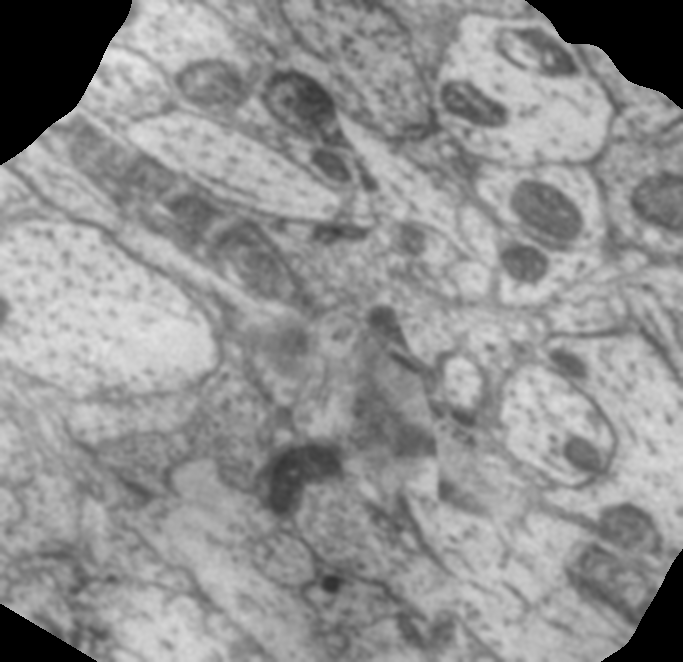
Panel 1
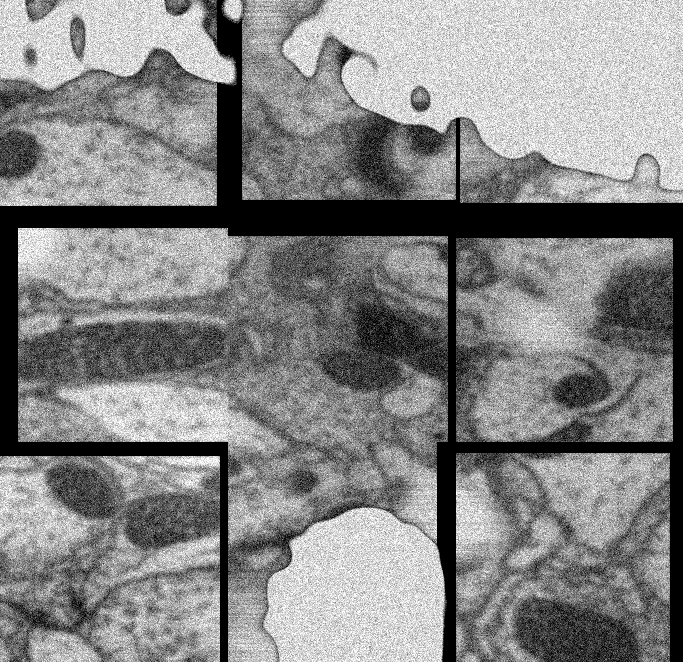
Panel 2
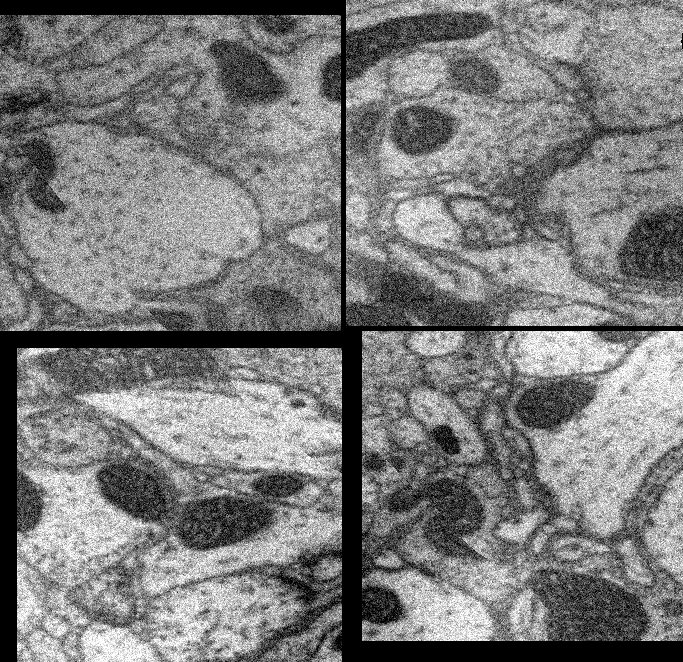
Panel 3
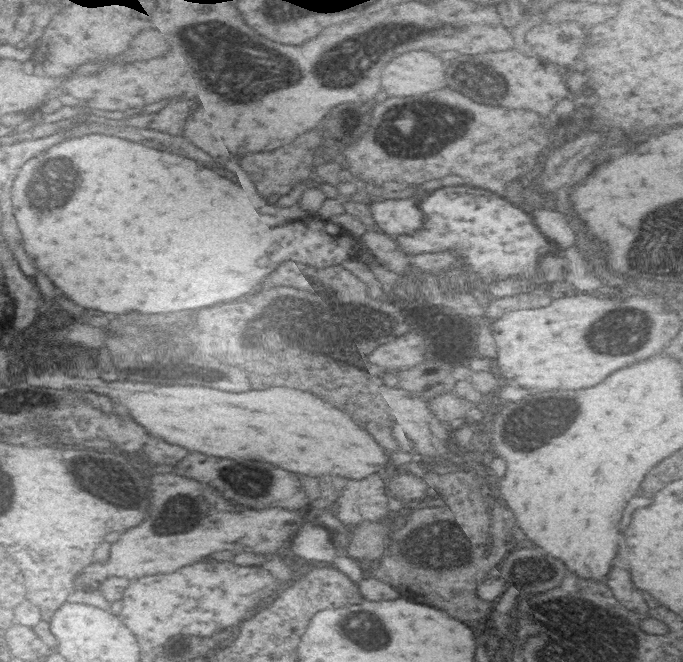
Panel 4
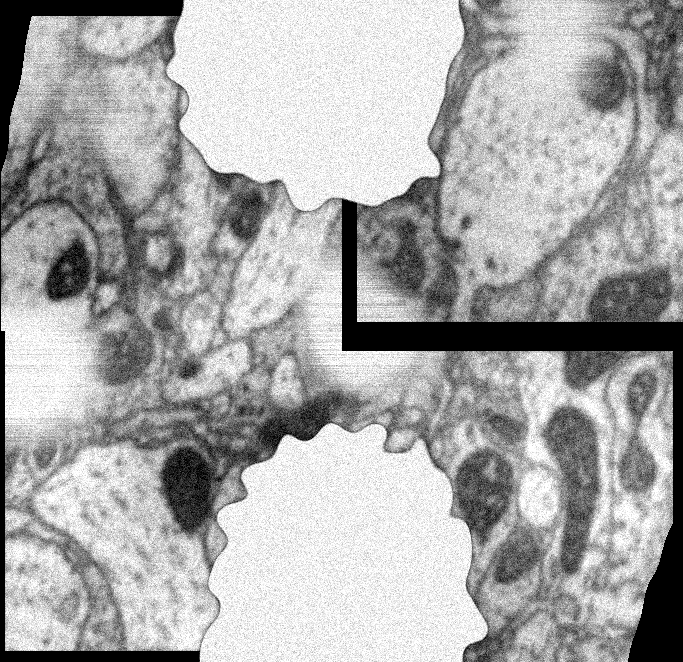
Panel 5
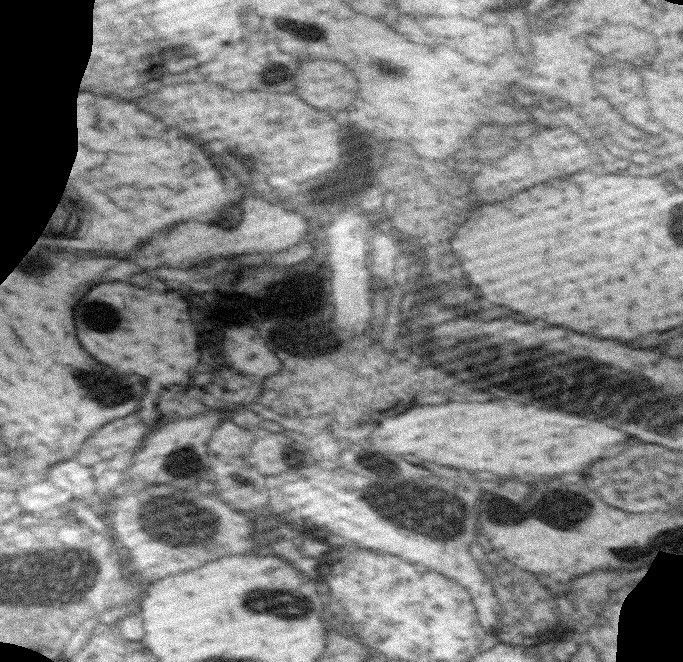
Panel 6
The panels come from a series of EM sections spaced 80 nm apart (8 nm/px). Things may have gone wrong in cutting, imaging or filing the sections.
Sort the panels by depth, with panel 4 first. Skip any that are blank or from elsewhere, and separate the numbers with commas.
4, 5, 3, 2, 6, 1

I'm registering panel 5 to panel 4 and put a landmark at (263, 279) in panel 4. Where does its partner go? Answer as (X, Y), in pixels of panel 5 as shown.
(447, 256)

